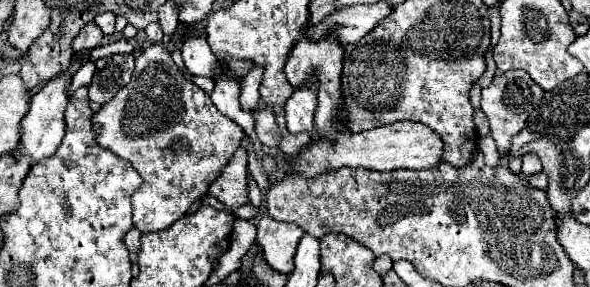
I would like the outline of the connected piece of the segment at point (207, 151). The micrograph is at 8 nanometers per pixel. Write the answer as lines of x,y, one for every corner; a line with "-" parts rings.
160,43
150,45
136,57
132,81
122,87
116,97
108,101
98,113
92,115
92,127
96,133
96,143
120,159
132,163
132,167
144,179
138,191
132,195
134,227
138,227
142,233
168,229
176,219
186,215
194,203
208,193
208,185
230,161
244,137
244,131
232,119
222,115
198,85
180,75
170,53

